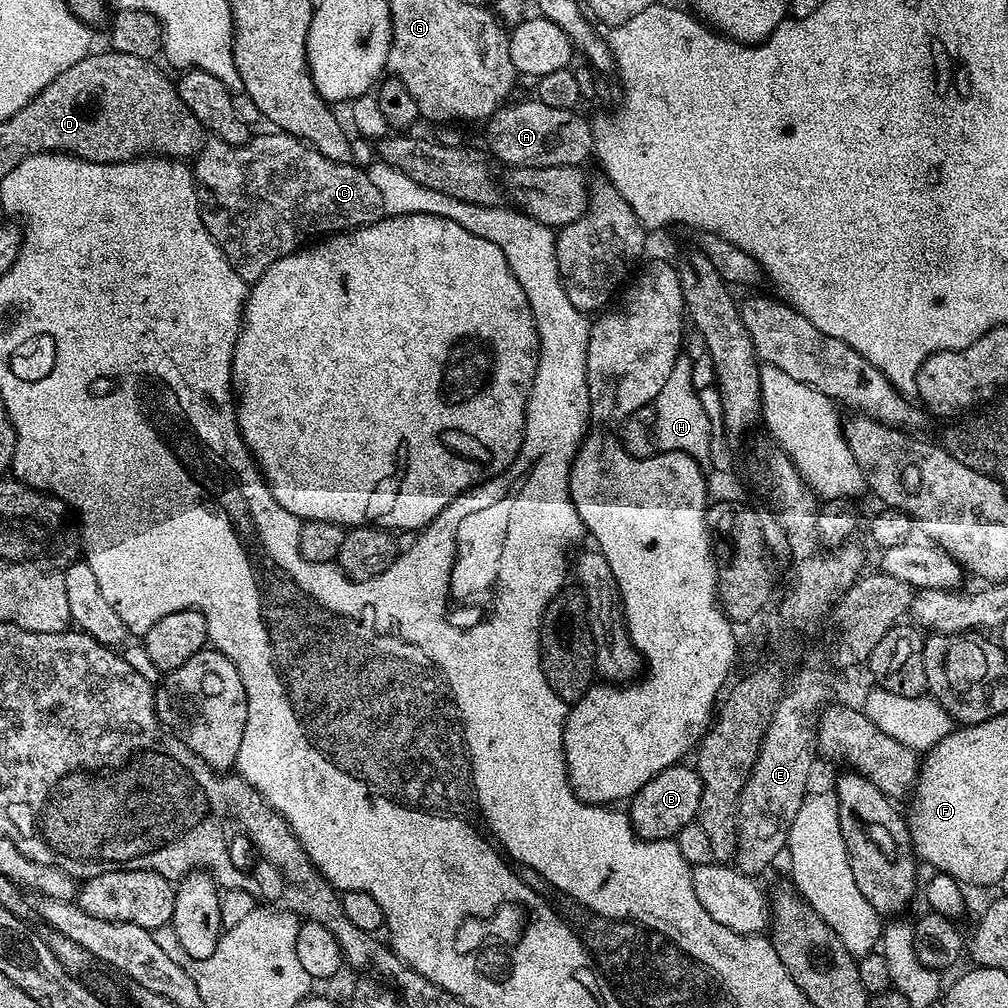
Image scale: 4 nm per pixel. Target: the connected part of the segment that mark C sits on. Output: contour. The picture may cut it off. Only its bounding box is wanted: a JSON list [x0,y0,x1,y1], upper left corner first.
[194,134,386,282]

